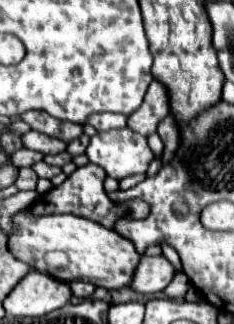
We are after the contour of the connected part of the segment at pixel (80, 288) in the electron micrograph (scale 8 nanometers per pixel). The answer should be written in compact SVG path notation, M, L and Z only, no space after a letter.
M72 281L70 283L70 289L80 299L90 299L92 293L94 293L94 285L92 283L86 283L86 281Z

